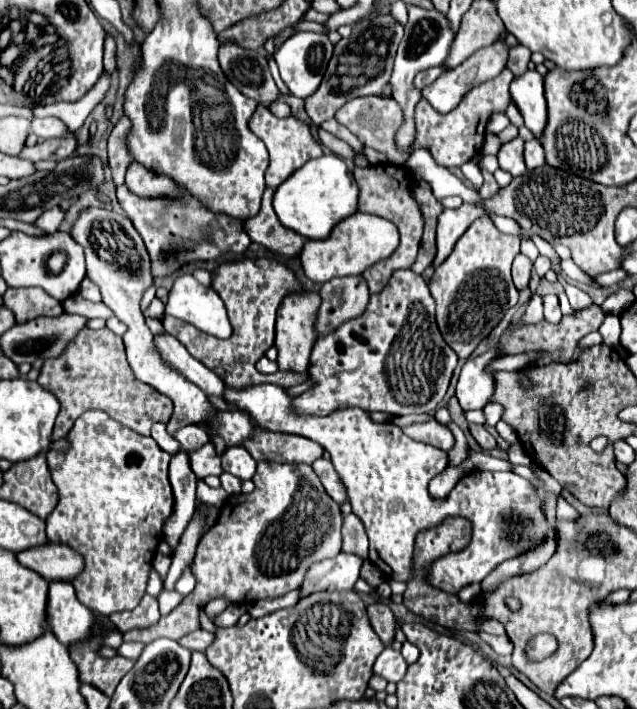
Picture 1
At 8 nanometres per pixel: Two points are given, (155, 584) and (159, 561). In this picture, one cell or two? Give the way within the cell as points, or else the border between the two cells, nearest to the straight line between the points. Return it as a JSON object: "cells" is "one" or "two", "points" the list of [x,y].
{"cells":"two","points":[[153,568],[158,572],[162,580],[164,581]]}

